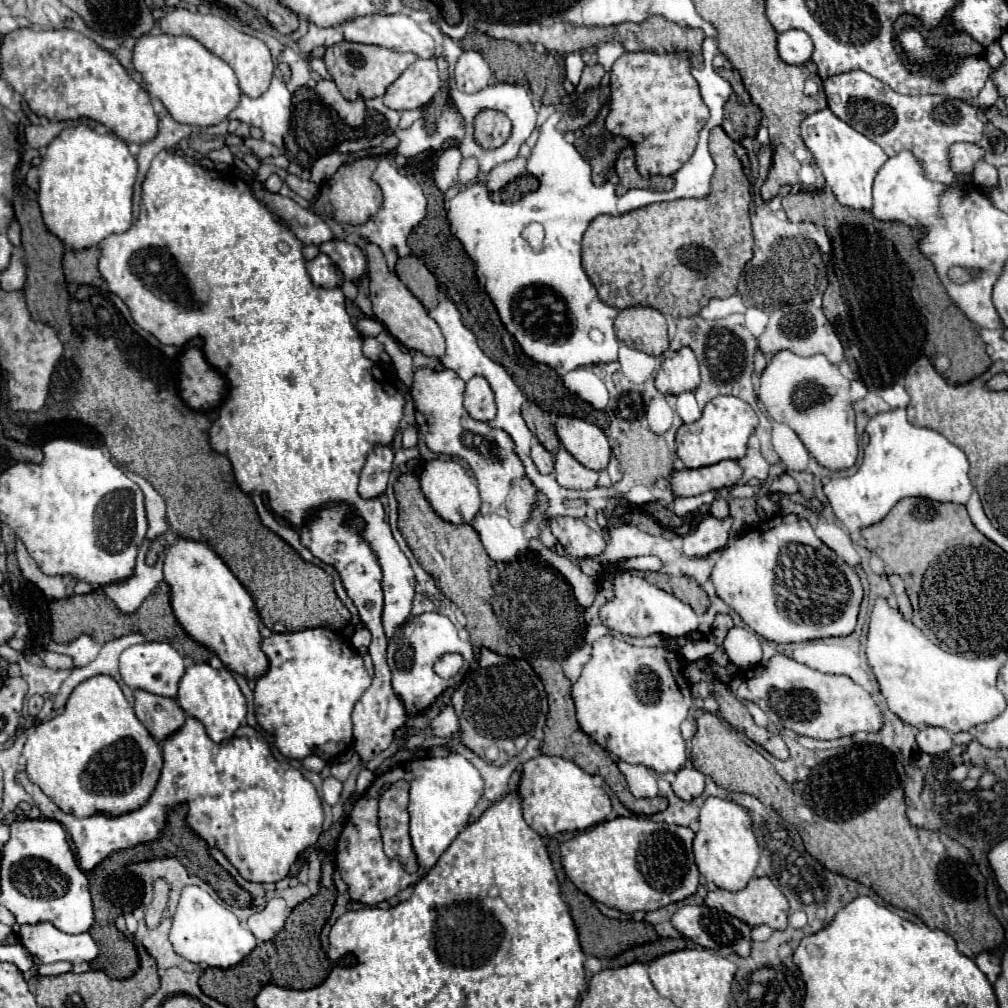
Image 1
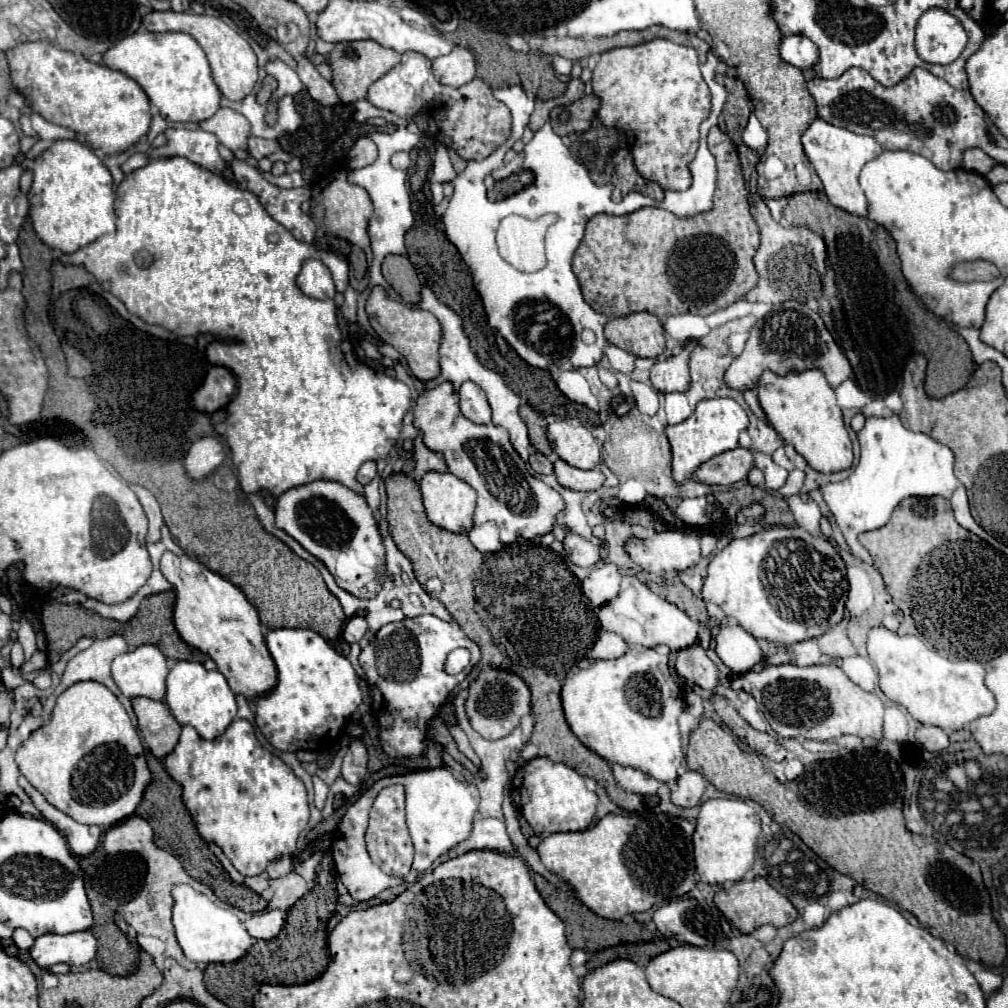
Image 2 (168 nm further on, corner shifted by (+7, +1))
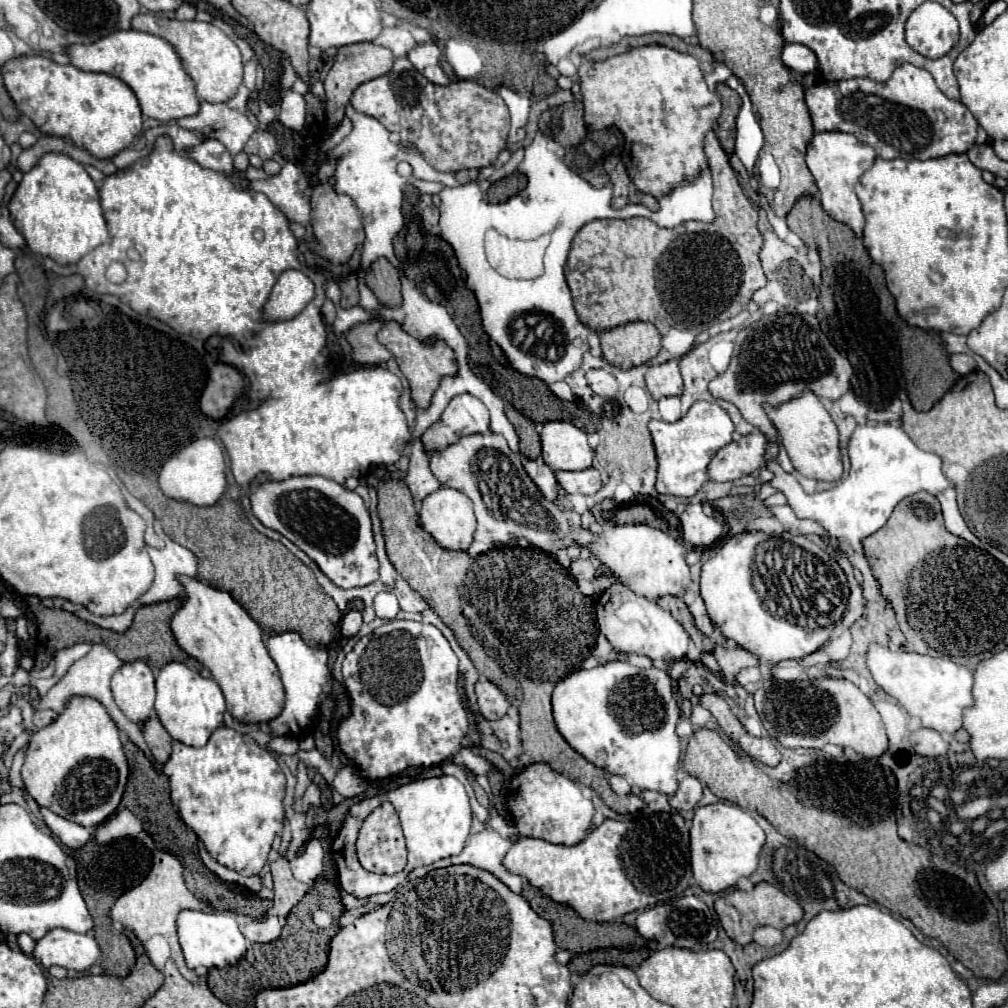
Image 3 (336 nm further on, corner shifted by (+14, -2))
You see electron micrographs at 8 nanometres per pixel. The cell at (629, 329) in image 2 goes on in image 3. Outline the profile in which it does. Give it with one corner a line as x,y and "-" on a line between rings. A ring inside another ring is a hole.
632,321
600,333
602,355
620,369
630,369
654,359
660,351
660,333
652,323

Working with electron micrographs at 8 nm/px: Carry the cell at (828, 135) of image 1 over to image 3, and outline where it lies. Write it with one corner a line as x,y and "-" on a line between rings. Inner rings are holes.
840,131
814,133
814,137
808,143
808,151
806,151
806,165
808,165
810,173
816,179
824,211
832,219
852,227
852,231
856,235
862,233
864,215
862,215
862,209
860,209
860,201
858,201
858,197
854,193
854,185
860,179
860,175
866,169
870,169
874,159
876,159
876,153
874,153
874,149
870,145
858,141
850,133
840,133

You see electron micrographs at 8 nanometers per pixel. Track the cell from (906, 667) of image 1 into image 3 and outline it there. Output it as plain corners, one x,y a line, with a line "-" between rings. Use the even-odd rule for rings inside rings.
872,643
866,653
866,665
874,681
894,697
910,715
920,717
922,727
938,733
956,733
962,727
962,713
974,705
972,671
950,659
936,659
930,655
892,651
884,645

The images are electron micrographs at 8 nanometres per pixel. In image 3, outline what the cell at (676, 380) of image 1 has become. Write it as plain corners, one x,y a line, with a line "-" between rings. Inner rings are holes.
678,359
666,361
662,365
650,365
646,371
646,387
654,399
680,395
682,377
678,371

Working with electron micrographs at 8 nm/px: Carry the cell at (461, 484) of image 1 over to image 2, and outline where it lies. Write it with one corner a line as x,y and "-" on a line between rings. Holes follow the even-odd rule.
451,472
425,474
421,494
427,518
435,526
457,534
465,534
473,528
475,490
467,482

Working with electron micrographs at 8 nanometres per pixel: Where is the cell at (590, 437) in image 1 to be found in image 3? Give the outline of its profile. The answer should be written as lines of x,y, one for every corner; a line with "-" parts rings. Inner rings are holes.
550,421
540,431
542,459
552,469
584,471
592,467
594,449
588,445
586,433
568,421

